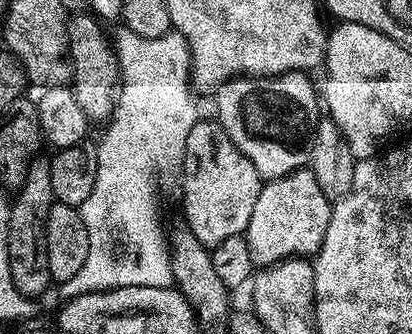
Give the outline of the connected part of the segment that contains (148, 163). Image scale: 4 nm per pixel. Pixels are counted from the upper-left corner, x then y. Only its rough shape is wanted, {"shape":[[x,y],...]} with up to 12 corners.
{"shape":[[112,34],[122,85],[80,207],[88,257],[63,299],[175,285],[158,169],[176,96],[144,39]]}

